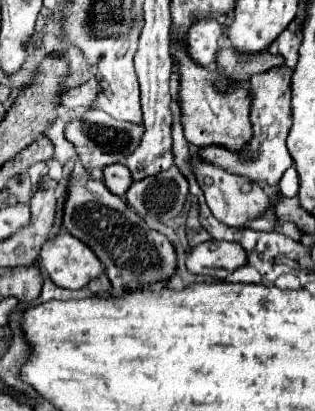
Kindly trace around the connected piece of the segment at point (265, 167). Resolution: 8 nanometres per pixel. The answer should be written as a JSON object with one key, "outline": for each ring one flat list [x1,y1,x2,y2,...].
{"outline":[[284,65,274,67,274,69,260,73,260,75,252,75,252,79,250,79,250,85,252,85,250,121,254,127,252,141,240,153,228,151,224,147,204,147,204,149,200,149,198,157,202,157,204,161,212,161,214,165,220,165,226,171,232,171,236,175,250,177,252,181,264,181,268,185,278,185,284,171,292,165,292,157,286,149,286,137,292,127,290,79,292,79,292,71]]}

